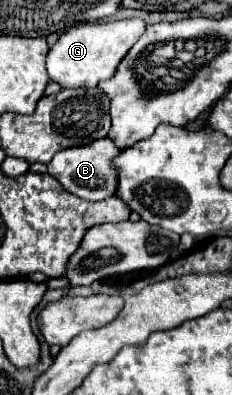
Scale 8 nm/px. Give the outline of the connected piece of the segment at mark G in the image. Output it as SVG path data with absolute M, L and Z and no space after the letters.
M141 18L77 24L51 46L47 54L47 72L51 80L63 88L95 88L101 80L109 80L109 76L117 72L117 64L121 64L129 48L145 34L145 28L147 24Z

